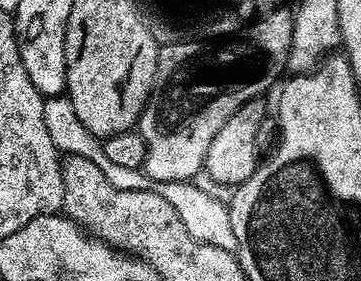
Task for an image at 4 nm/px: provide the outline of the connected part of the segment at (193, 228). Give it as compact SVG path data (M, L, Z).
M106 157L106 168L103 168L104 178L111 182L112 186L122 190L146 190L160 194L165 201L171 202L173 208L180 216L181 221L190 234L198 241L212 246L219 246L220 249L235 251L237 242L235 234L232 233L229 207L211 198L202 190L197 190L193 183L178 181L176 183L160 183L152 180L141 169L119 166Z

